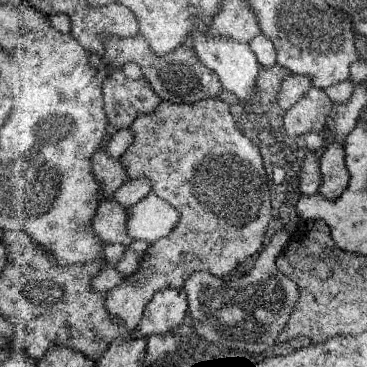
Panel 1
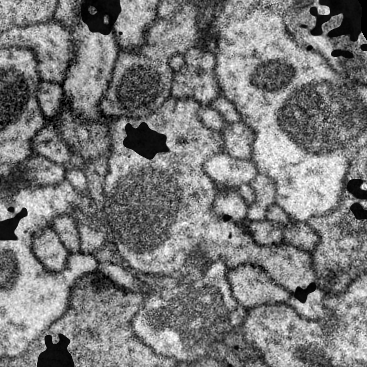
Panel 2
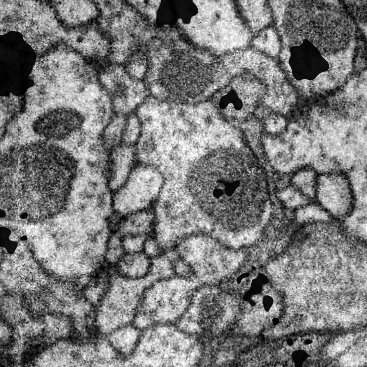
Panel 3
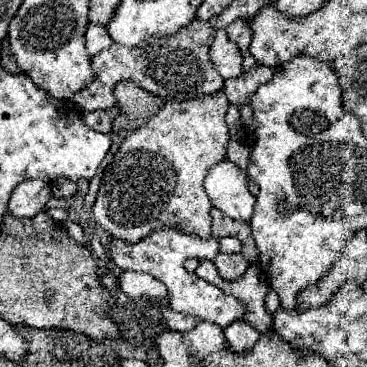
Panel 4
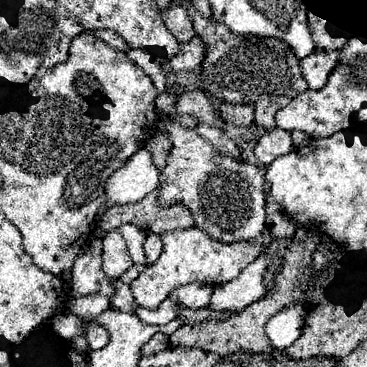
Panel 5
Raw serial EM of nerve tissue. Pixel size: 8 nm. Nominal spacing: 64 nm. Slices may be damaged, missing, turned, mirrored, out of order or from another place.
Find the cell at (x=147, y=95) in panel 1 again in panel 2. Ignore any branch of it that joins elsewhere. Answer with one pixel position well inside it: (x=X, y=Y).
(x=197, y=80)

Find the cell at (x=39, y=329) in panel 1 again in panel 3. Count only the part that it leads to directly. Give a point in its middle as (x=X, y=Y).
(x=41, y=295)

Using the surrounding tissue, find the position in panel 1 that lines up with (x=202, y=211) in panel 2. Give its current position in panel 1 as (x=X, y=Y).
(x=178, y=216)

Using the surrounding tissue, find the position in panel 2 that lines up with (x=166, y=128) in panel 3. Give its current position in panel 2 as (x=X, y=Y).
(x=174, y=126)

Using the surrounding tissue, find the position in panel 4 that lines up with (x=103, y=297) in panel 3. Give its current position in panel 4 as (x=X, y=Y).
(x=263, y=297)

